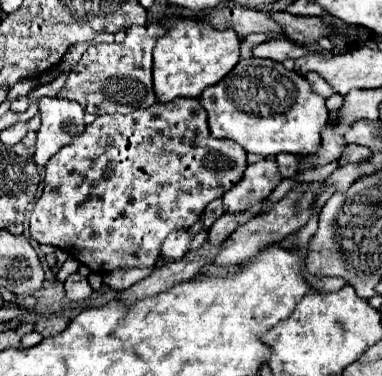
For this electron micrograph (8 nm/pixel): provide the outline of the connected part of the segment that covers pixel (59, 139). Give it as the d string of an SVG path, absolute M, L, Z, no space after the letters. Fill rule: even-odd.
M40 98L42 126L38 130L36 150L32 160L44 166L62 146L84 130L84 108L64 98Z

